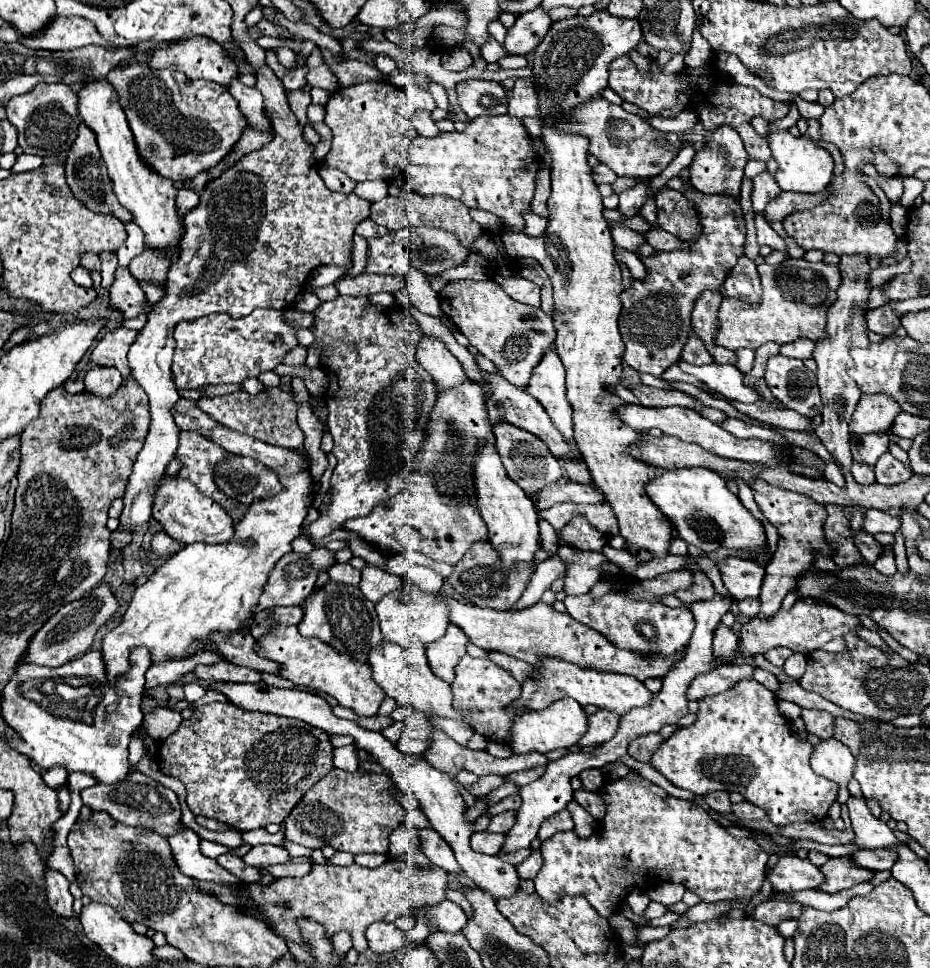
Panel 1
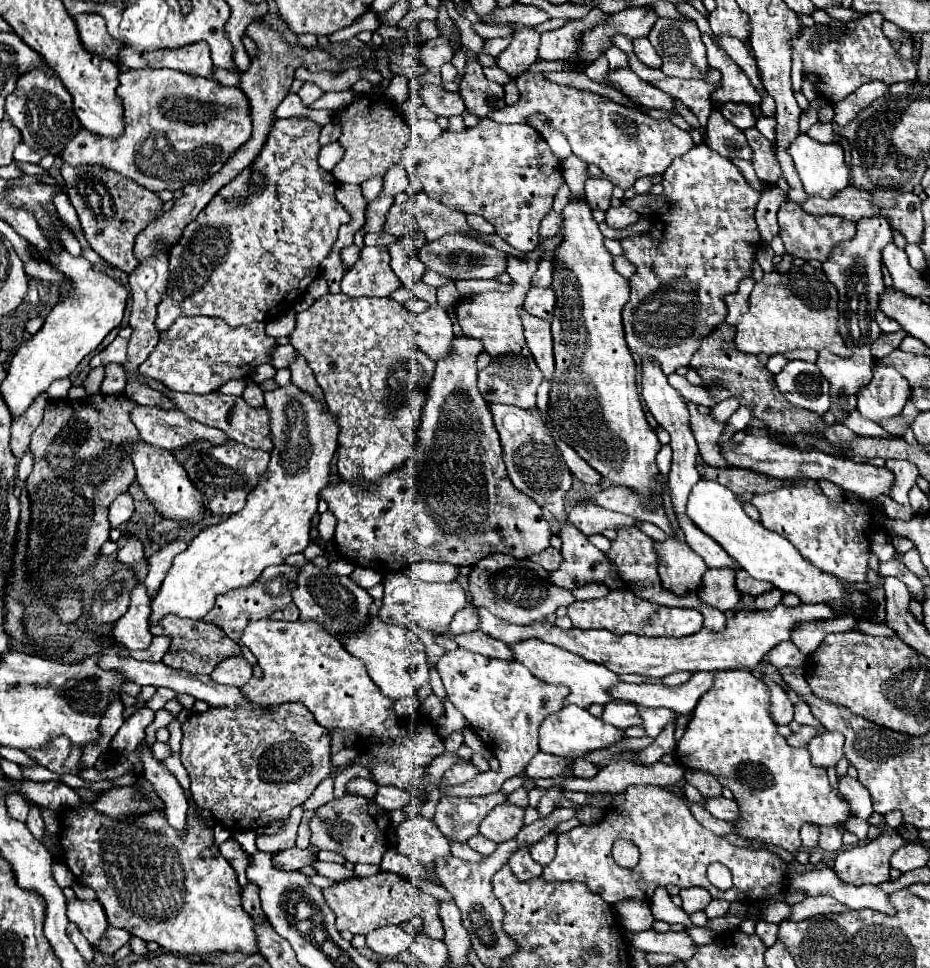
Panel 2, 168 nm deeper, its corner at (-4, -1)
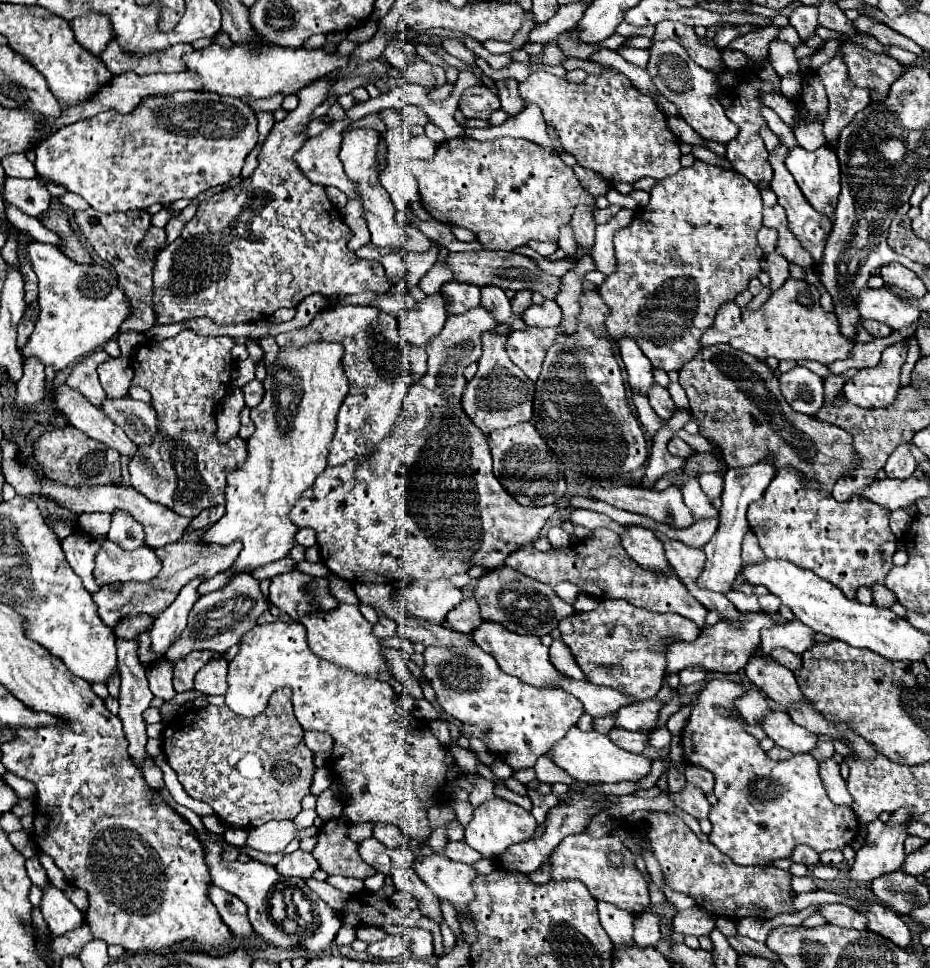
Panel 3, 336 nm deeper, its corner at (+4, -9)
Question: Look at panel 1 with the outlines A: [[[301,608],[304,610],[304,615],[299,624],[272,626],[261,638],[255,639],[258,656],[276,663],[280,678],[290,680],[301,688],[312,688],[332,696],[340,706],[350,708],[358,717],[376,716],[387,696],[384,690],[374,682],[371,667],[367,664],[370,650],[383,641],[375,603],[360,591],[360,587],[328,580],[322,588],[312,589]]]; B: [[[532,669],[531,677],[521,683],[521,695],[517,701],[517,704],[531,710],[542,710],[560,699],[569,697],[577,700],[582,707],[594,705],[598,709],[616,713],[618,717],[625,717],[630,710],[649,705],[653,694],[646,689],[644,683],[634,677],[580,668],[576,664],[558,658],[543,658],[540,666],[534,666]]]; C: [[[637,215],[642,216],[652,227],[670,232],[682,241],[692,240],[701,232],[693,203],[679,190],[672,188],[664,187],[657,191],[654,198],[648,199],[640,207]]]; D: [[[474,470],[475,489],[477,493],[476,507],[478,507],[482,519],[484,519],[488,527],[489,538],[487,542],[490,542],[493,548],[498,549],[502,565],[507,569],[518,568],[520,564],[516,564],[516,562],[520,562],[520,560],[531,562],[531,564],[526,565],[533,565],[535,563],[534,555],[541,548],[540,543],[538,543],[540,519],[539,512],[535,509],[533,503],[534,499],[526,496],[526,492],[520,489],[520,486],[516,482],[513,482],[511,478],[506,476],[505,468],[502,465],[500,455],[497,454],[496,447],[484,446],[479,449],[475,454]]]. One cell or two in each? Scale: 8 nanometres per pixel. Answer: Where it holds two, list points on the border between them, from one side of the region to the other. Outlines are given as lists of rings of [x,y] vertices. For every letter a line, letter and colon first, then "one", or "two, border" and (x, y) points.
A: two, border (297, 625), (297, 630), (302, 635), (317, 637), (339, 652), (366, 663)
B: one
C: two, border (654, 198), (655, 222), (658, 226)
D: one

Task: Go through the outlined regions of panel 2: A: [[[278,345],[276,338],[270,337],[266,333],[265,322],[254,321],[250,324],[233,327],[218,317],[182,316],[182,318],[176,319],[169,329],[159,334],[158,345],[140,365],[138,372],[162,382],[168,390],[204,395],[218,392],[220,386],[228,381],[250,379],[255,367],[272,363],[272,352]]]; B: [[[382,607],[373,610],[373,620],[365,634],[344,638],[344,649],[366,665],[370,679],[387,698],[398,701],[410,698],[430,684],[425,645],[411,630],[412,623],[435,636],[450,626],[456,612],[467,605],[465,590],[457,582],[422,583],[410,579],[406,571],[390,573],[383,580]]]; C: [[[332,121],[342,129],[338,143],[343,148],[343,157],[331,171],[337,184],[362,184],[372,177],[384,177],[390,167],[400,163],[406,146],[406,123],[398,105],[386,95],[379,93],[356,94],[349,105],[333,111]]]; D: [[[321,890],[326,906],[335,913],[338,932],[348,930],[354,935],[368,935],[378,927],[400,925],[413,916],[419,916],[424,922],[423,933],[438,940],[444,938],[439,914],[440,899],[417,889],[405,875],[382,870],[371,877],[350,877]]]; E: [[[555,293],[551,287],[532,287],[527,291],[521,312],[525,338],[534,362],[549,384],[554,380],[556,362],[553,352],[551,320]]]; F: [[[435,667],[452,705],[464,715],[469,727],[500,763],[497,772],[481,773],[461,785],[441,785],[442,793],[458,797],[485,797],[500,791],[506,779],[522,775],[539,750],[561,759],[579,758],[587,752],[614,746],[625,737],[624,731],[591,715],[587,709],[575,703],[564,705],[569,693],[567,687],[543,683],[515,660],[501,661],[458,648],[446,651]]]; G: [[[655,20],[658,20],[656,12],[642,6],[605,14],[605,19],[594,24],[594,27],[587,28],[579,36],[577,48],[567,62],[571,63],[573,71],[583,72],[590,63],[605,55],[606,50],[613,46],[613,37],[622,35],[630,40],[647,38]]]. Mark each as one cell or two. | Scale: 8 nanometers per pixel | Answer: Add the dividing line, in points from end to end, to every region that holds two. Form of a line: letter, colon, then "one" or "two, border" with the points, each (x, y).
A: one
B: two, border (377, 610), (376, 616), (383, 622), (394, 625), (407, 625), (409, 627)
C: one
D: one
E: two, border (523, 310), (537, 316), (550, 321)
F: two, border (564, 705), (557, 710), (551, 711), (541, 721), (538, 728), (539, 749)
G: one

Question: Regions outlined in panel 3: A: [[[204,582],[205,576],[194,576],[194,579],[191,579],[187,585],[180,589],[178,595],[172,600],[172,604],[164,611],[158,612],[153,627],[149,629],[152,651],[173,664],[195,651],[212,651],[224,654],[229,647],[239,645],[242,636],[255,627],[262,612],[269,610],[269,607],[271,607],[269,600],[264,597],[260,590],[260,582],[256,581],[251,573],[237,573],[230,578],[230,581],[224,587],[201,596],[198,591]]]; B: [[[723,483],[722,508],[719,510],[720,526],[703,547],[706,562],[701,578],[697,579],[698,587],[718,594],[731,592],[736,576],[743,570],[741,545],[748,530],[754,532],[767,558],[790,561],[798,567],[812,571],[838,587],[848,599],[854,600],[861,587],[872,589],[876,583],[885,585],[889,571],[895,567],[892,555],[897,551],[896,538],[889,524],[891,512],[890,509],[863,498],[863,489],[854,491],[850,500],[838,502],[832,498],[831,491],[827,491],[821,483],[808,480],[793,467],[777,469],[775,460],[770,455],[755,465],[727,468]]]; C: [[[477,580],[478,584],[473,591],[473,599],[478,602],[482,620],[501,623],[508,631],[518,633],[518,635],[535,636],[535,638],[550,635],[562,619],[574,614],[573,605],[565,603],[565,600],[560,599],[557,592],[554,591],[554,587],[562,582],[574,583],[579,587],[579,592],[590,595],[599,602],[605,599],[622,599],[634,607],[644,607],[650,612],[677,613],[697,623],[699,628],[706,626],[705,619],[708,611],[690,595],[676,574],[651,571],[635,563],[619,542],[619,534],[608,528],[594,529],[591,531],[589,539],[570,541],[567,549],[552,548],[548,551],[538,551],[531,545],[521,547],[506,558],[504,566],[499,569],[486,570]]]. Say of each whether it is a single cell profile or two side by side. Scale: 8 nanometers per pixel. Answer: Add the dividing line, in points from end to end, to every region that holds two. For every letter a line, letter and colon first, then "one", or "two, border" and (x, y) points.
A: two, border (201, 596), (192, 605), (187, 614), (185, 626), (166, 648), (163, 657)
B: two, border (777, 469), (761, 497), (758, 500), (754, 500), (747, 507), (746, 519), (749, 529)
C: two, border (504, 566), (509, 566), (514, 571), (518, 570), (527, 577), (549, 584), (553, 588)

